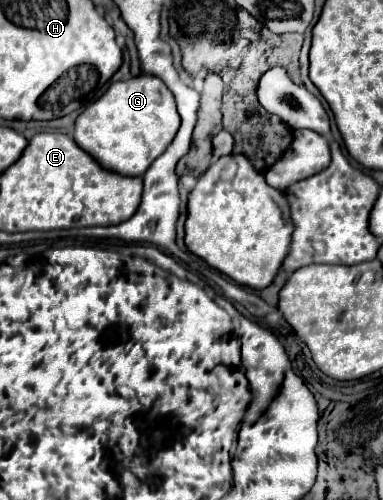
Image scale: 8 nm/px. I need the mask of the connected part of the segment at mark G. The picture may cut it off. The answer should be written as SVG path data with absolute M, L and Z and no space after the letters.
M140 75L128 81L112 83L96 103L86 107L76 119L72 139L106 171L120 175L142 175L172 143L178 127L180 115L170 89L158 77Z

